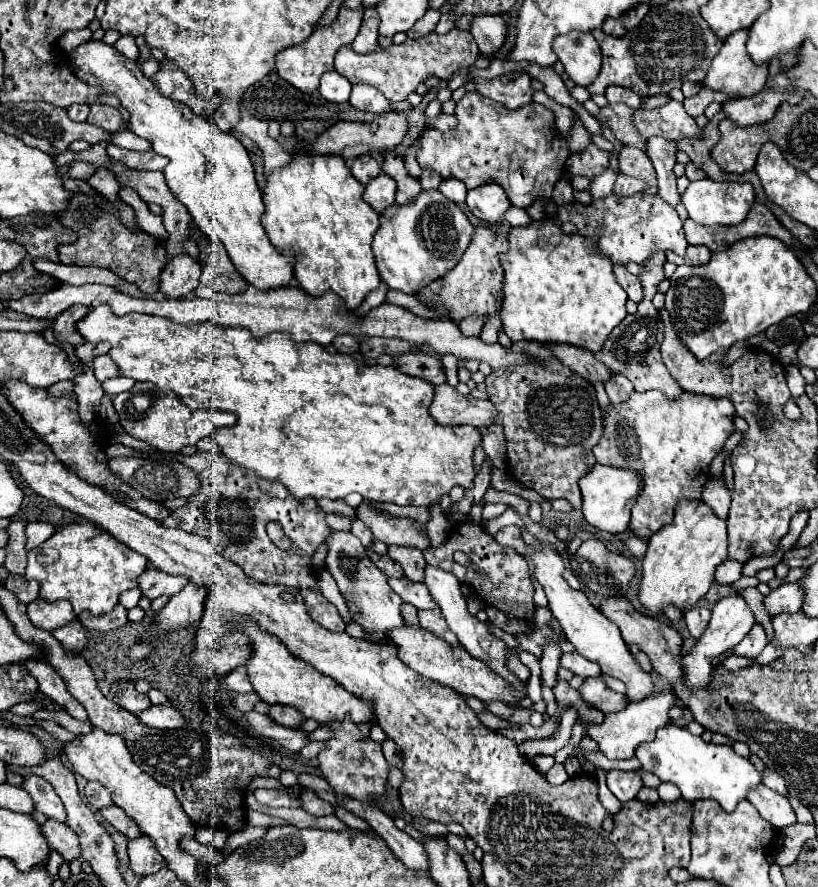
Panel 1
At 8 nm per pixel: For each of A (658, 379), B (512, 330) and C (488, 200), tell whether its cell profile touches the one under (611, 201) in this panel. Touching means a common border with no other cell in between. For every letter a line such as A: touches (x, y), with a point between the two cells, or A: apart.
A: touches (652, 256)
B: touches (582, 236)
C: apart

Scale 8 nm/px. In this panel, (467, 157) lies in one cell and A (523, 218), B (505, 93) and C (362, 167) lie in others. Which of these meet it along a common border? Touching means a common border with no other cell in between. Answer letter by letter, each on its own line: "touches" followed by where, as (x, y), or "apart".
A: touches (517, 206)
B: touches (501, 102)
C: apart

